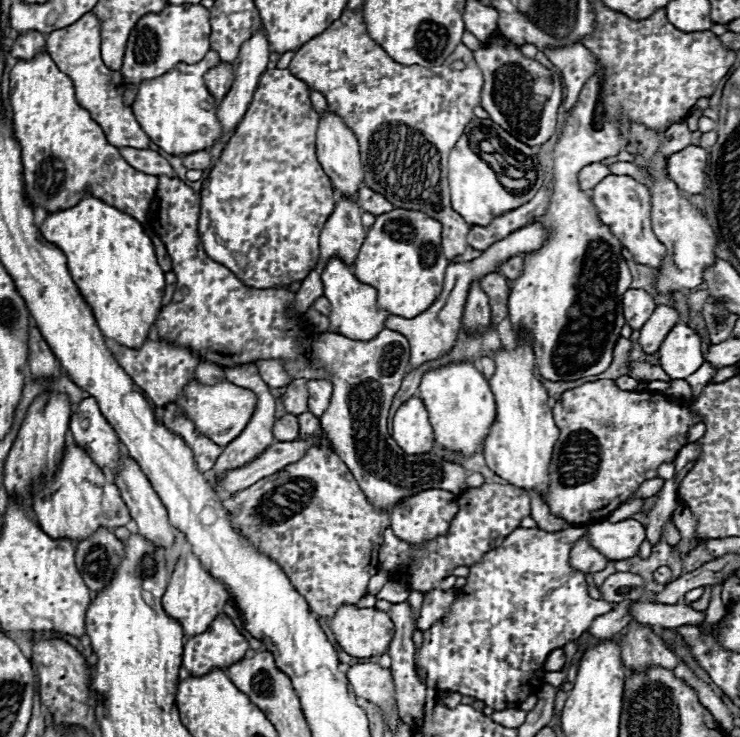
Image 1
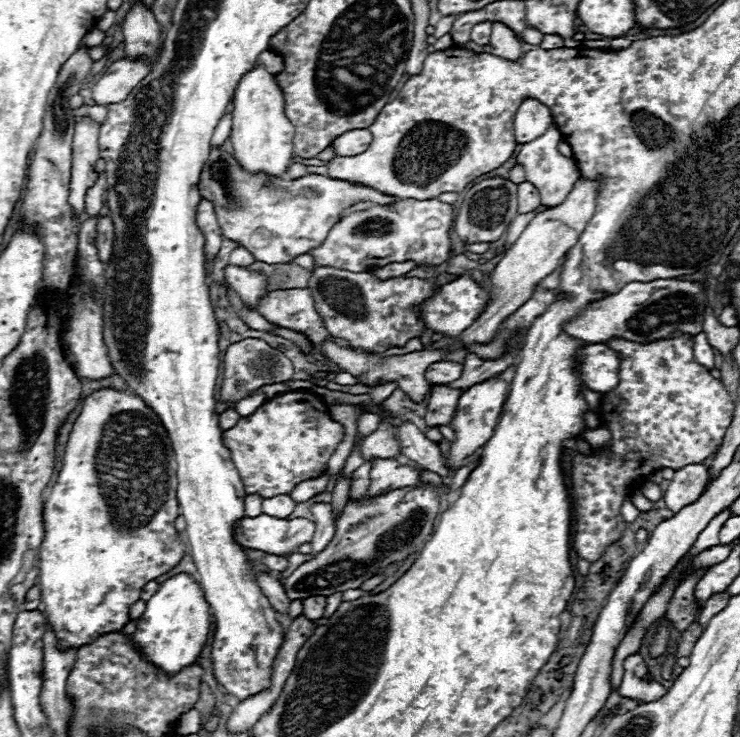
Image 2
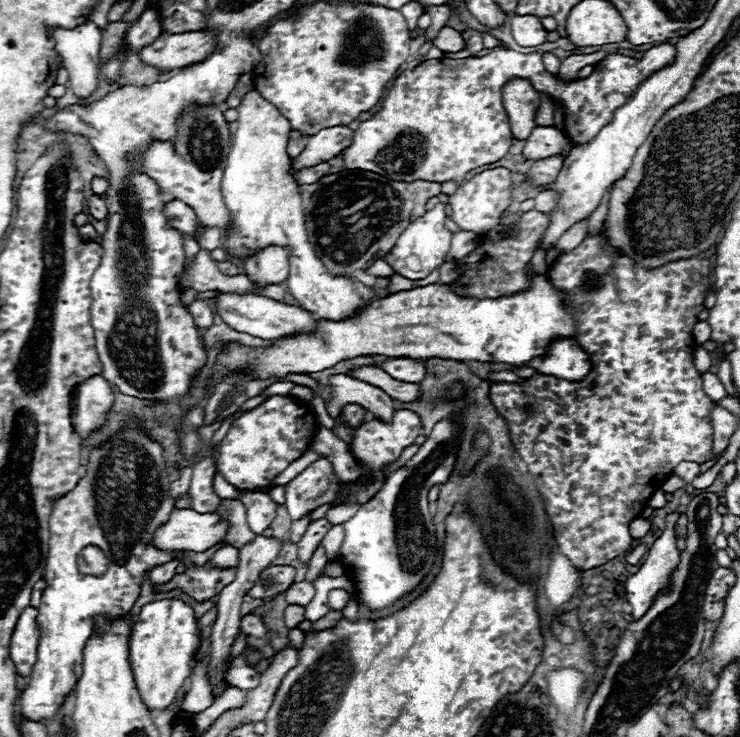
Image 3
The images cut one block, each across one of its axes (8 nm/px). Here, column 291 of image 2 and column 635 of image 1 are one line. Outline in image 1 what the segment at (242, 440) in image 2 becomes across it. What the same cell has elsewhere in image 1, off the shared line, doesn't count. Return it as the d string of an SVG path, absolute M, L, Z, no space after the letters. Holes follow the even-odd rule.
M614 380L586 382L566 390L552 408L552 414L560 428L560 438L550 462L550 492L546 504L554 516L560 516L574 526L606 520L642 482L658 478L658 468L664 462L674 462L678 458L680 450L688 444L688 430L702 420L690 410L690 402L680 402L658 392L626 392L620 390Z

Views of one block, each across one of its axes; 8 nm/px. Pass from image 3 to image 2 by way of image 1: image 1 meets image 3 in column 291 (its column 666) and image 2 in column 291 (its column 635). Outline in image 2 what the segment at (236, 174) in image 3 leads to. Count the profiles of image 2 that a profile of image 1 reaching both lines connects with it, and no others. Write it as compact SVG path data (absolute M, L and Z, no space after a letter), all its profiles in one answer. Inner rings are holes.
M256 64L252 72L246 72L236 86L232 98L232 146L234 158L248 172L266 172L270 176L282 176L290 166L294 126L284 112L284 92L276 84L276 76L266 70L264 64Z

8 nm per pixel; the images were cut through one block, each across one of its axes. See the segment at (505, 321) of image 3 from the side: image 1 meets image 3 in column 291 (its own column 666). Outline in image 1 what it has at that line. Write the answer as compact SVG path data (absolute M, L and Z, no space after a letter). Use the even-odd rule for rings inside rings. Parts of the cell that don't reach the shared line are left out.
M676 324L660 346L660 366L670 380L684 380L704 364L700 336L686 324Z

